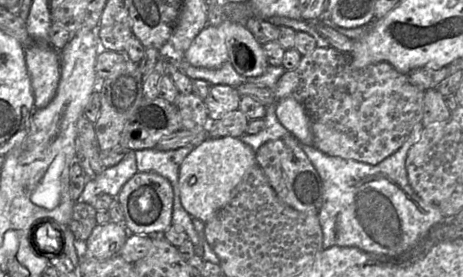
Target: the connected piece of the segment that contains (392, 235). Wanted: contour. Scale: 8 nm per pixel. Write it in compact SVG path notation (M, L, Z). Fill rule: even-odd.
M417 124L397 151L376 165L329 156L314 146L300 143L322 181L323 199L318 218L323 233L323 249L355 247L377 256L399 257L444 223L439 207L423 201L408 181L407 153L420 139L423 128L423 124Z

